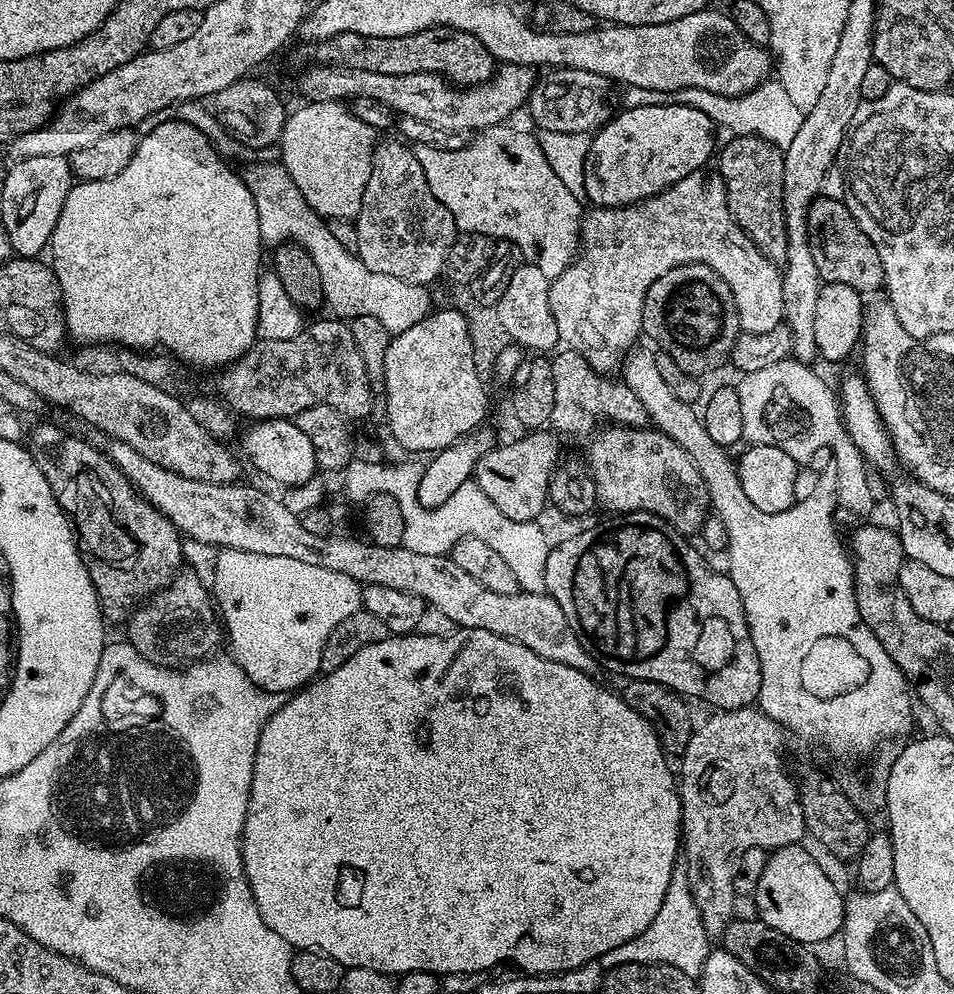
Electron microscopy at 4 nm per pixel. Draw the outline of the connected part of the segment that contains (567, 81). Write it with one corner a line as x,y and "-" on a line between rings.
558,68
535,81
528,97
526,112
545,133
592,134
604,127
614,115
612,88
607,76
590,74
577,68

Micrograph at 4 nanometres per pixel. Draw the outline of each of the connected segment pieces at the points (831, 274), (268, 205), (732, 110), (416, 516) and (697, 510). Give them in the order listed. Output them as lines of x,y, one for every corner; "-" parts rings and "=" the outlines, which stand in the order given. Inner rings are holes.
821,195
813,202
808,211
808,245
823,283
842,282
842,286
854,286
861,294
884,288
884,271
878,250
874,250
874,242
866,238
844,200
=
256,162
245,168
242,175
254,198
254,207
258,210
261,241
269,246
292,241
302,246
310,258
314,258
314,266
318,266
318,278
322,278
324,304
332,311
329,313
333,317
348,322
356,316
378,318
389,334
395,334
414,326
428,315
433,307
429,289
422,284
402,282
402,278
390,278
390,274
374,274
374,270
364,265
355,251
348,249
347,252
340,245
339,238
328,229
331,227
324,217
313,210
306,198
302,198
302,190
294,186
283,163
=
776,78
764,80
753,92
747,92
744,96
719,96
710,94
710,90
693,88
683,88
677,92
659,92
625,87
623,92
625,100
623,103
627,107
637,108
655,104
694,106
694,110
702,110
702,114
709,116
713,125
721,129
729,128
729,133
738,136
757,136
781,150
788,148
790,142
794,142
799,128
802,127
805,114
802,110
798,110
798,105
791,100
790,94
786,94
786,86
782,86
=
474,482
458,486
446,502
437,508
422,508
420,504
408,504
408,508
400,509
404,515
403,547
414,550
414,554
434,554
443,556
450,553
454,545
467,536
481,539
509,561
515,569
519,587
526,592
544,592
544,571
546,558
550,551
550,543
539,528
539,523
527,520
514,522
482,494
482,490
=
608,426
597,431
588,442
588,460
586,459
588,475
596,487
599,506
609,508
609,513
649,512
665,520
681,534
698,531
703,526
704,519
710,516
708,487
702,474
698,474
698,466
690,462
686,450
682,450
682,446
678,446
678,442
671,440
666,433
652,426
639,428

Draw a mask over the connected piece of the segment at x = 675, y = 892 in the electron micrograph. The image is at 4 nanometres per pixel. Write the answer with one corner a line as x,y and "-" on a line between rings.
684,870
673,871
670,886
666,886
666,898
662,898
662,910
654,914
654,922
630,942
610,950
600,956
601,969
607,970
623,964
665,964
678,966
682,974
699,977
702,966
710,951
709,933
704,931
704,919
700,917
698,906
688,885
688,874

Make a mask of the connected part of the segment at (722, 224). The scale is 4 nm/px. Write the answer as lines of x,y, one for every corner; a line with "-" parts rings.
701,170
686,174
674,186
662,190
657,196
622,208
592,206
583,213
580,222
578,251
566,271
551,277
548,294
550,314
558,324
560,344
565,349
582,354
596,372
612,374
621,367
622,357
642,336
640,311
646,298
646,290
666,270
674,270
680,264
705,264
730,286
738,310
741,329
748,334
766,334
768,330
784,322
781,269
766,259
762,250
747,236
728,209
726,186
719,171

